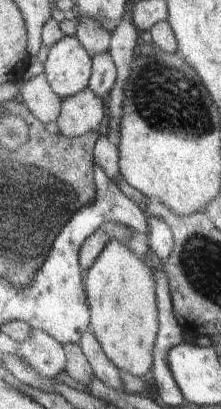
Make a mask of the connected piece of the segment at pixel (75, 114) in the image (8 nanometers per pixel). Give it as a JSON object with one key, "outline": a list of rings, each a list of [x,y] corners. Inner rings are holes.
{"outline":[[[86,89],[63,100],[56,124],[64,136],[78,138],[93,131],[103,131],[107,118],[106,103],[92,90]]]}

